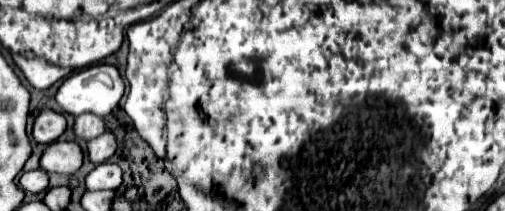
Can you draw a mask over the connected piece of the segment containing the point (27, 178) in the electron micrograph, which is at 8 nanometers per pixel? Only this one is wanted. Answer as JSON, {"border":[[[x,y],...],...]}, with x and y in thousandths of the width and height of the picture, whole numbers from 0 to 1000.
{"border":[[[83,806],[48,815],[40,834],[40,882],[44,882],[44,900],[51,900],[59,919],[79,919],[95,891],[95,825],[83,815]]]}

